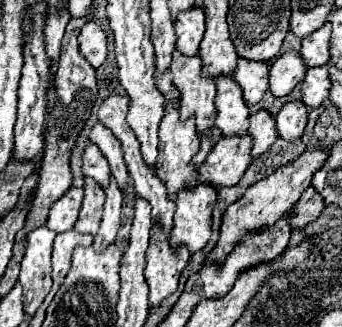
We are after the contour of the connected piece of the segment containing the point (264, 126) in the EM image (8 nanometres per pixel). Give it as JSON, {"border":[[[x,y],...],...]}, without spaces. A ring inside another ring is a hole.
{"border":[[[260,109],[260,111],[256,111],[254,115],[250,115],[248,135],[254,139],[250,157],[256,159],[256,157],[264,155],[264,153],[270,149],[270,145],[278,139],[274,117],[272,117],[266,109]]]}

